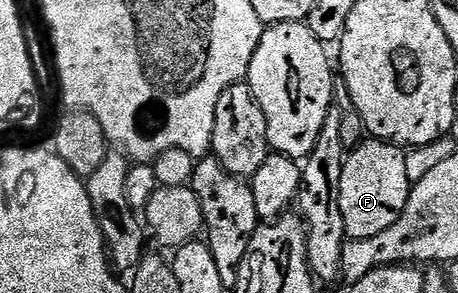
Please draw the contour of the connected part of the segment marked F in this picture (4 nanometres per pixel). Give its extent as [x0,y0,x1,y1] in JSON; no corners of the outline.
[338,139,413,240]

